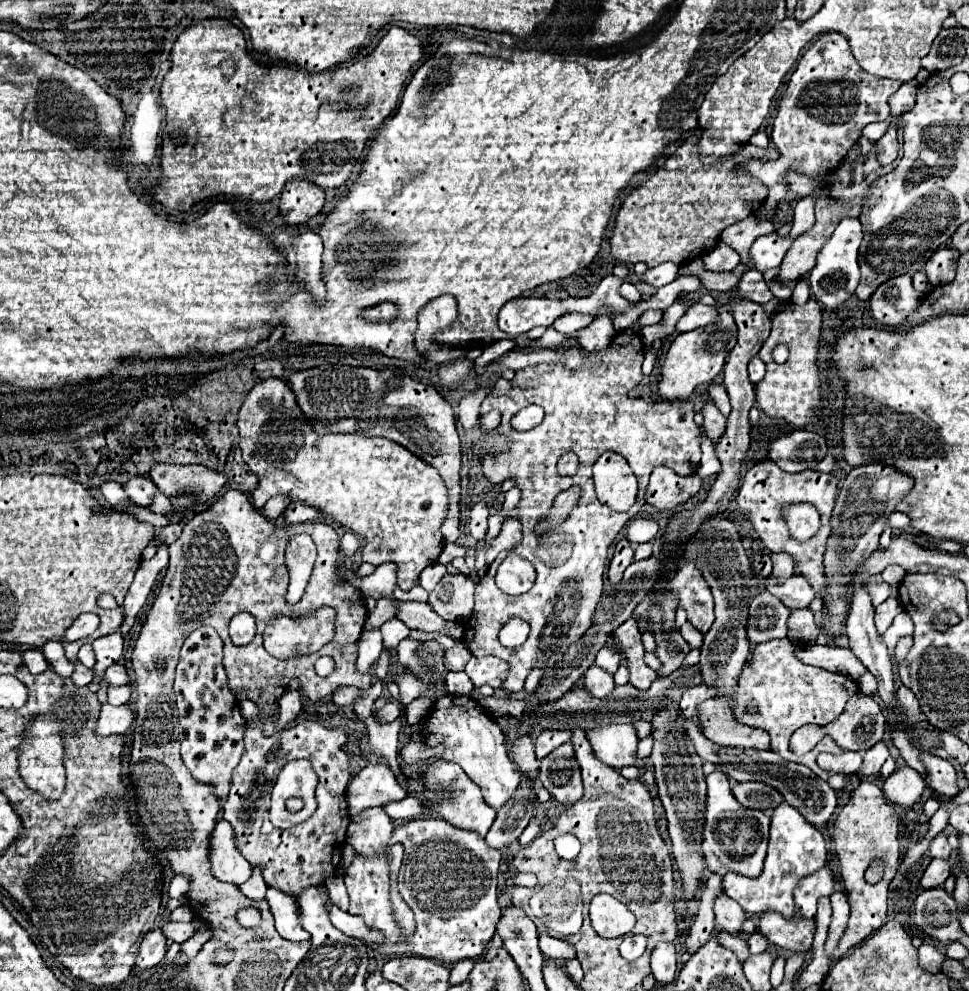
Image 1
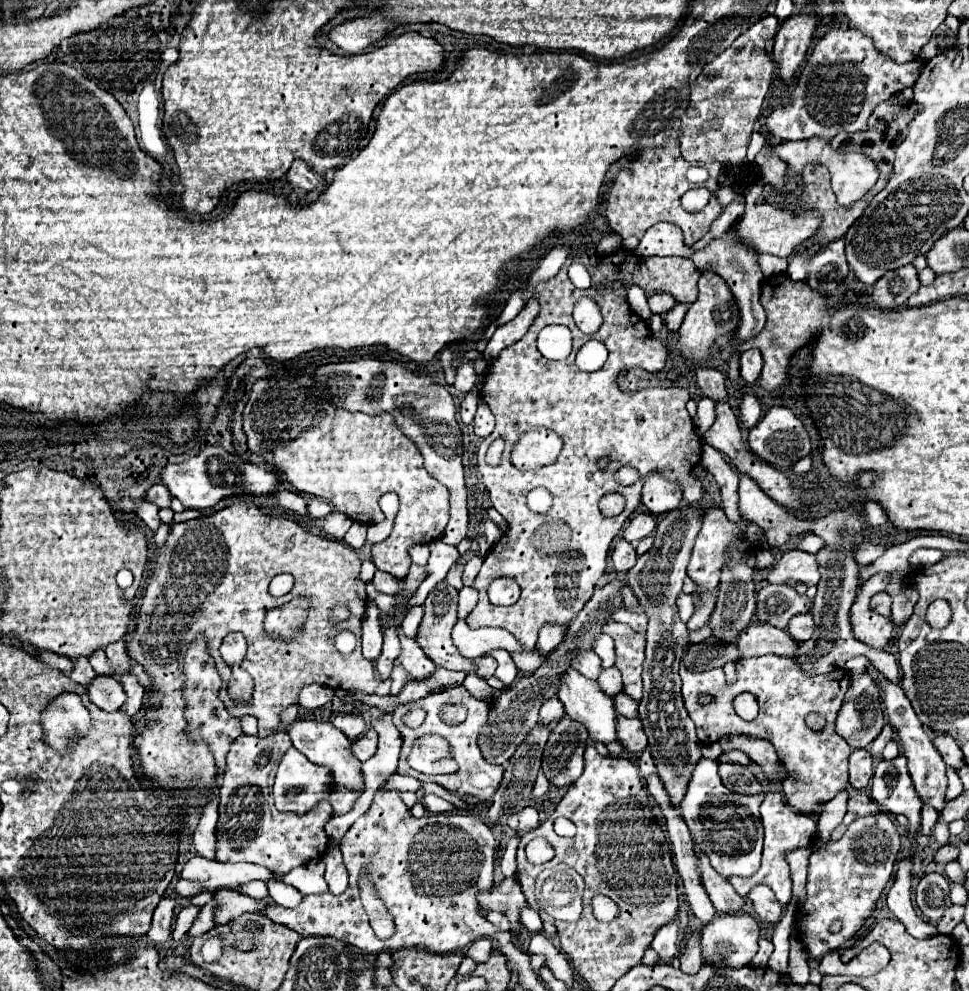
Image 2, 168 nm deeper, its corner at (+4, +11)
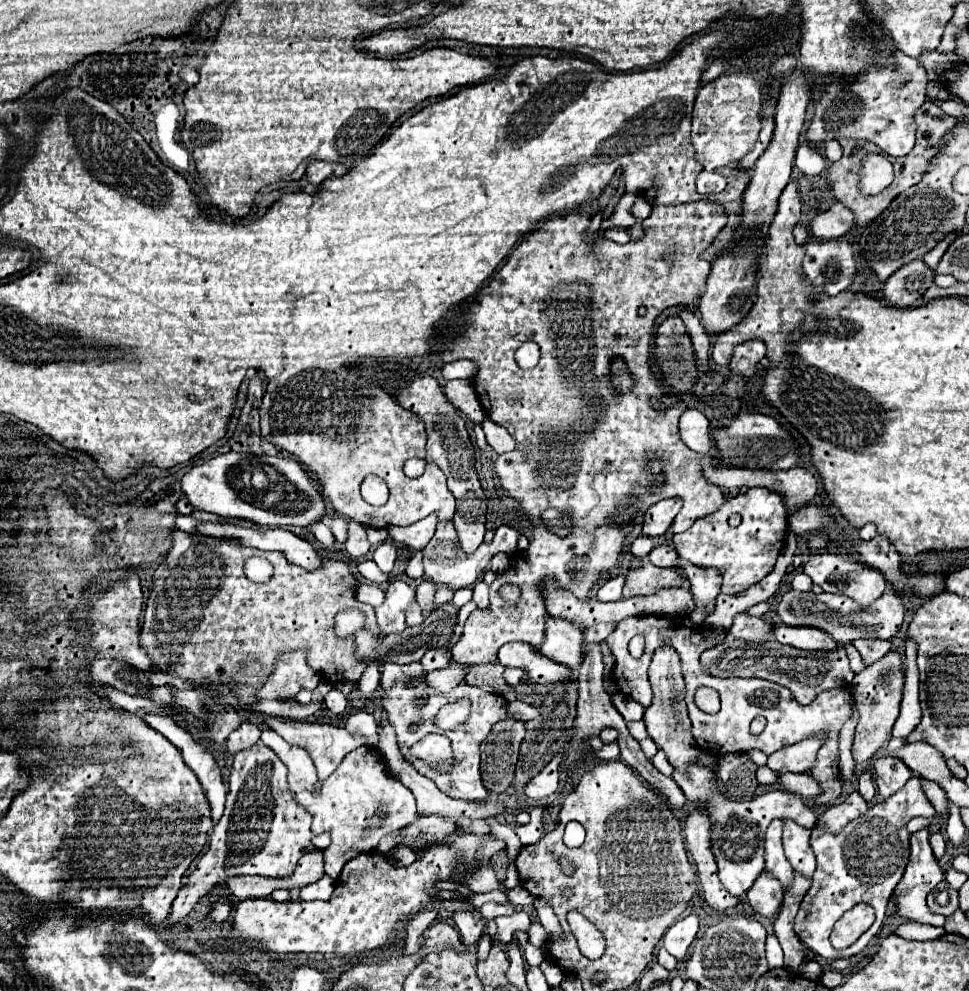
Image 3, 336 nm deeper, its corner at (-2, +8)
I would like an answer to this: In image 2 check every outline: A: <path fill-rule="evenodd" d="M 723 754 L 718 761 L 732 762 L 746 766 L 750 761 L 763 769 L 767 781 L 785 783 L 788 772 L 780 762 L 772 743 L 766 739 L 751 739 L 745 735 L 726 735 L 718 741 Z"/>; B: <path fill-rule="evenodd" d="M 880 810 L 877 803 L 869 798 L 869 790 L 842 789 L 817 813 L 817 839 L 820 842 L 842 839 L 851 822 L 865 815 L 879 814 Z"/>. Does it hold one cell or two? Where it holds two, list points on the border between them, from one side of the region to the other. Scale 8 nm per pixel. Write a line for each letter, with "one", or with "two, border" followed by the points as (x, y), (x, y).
A: two, border (723, 752), (740, 749), (750, 760)
B: two, border (851, 791), (846, 801), (842, 821), (830, 833), (830, 839)

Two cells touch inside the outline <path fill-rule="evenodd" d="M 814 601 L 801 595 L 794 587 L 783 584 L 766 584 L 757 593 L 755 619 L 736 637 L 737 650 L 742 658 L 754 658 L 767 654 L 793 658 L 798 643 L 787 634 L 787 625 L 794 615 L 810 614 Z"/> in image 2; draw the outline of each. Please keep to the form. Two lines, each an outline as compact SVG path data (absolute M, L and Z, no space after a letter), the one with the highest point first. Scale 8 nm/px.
M766 584L757 593L754 621L768 623L768 625L778 629L786 629L794 615L810 614L813 607L813 600L807 595L797 593L794 587L790 587L790 585Z
M754 620L736 637L736 645L742 658L767 654L793 658L798 650L798 643L787 634L786 629L778 629Z

